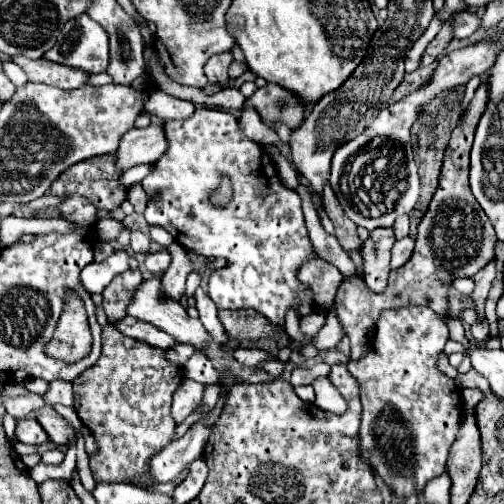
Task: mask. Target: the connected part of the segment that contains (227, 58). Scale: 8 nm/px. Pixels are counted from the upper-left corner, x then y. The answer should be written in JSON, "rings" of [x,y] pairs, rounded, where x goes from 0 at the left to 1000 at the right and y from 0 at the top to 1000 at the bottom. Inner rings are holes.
{"rings":[[[440,103],[440,107],[429,107],[421,111],[413,123],[409,123],[409,151],[413,151],[413,163],[437,163],[437,167],[448,167],[452,163],[452,131],[460,127],[460,103]]]}

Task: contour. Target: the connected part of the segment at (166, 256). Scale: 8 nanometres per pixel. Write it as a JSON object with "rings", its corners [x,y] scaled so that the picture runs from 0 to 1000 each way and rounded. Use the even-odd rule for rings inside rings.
{"rings":[[[321,492],[321,496],[290,508],[290,532],[302,544],[321,544],[333,528],[337,528],[337,500],[329,492]]]}

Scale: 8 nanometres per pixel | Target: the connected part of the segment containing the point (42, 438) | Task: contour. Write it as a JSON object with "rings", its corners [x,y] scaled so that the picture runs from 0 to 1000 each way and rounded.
{"rings":[[[48,829],[48,833],[36,833],[32,837],[32,869],[36,877],[48,877],[48,881],[87,881],[95,873],[87,849],[75,841],[71,829]]]}

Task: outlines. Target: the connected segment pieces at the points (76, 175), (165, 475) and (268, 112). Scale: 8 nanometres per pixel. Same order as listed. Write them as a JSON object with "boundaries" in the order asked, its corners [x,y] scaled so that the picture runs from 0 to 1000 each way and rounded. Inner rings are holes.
{"boundaries":[[[[206,306],[206,310],[187,310],[179,317],[155,321],[147,329],[139,329],[99,373],[99,385],[107,389],[123,389],[123,385],[159,385],[167,393],[175,393],[190,413],[198,417],[230,417],[254,385],[254,369],[246,369],[238,361],[234,337],[226,333],[226,306]]],[[[409,825],[389,837],[357,873],[337,877],[329,889],[321,889],[321,897],[313,897],[313,905],[302,905],[298,937],[306,937],[306,964],[341,956],[361,937],[361,929],[377,925],[401,905],[405,881],[417,865],[417,849],[409,849],[405,837]]],[[[528,167],[516,175],[516,183],[504,183],[504,190],[488,202],[488,210],[500,210],[516,222],[520,238],[528,246],[552,238],[587,258],[603,234],[603,206],[583,190],[579,183],[556,175],[552,167]]]]}

